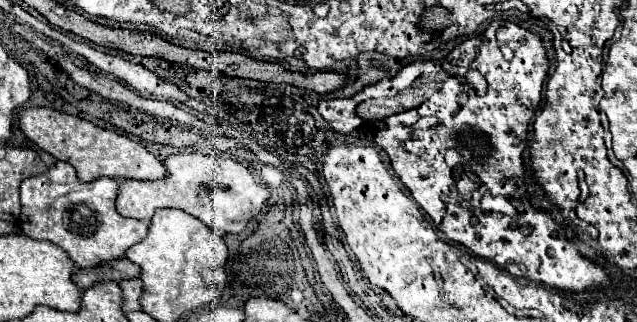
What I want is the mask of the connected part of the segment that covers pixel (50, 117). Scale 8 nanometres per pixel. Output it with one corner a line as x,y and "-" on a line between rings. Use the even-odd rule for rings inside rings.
30,107
18,113
18,123
22,133
34,141
42,151
54,155
60,161
70,163
76,169
80,181
92,181
98,177
118,177
118,179
162,179
166,175
164,165
146,151
138,141
126,135
96,127
94,123
60,113
48,107

